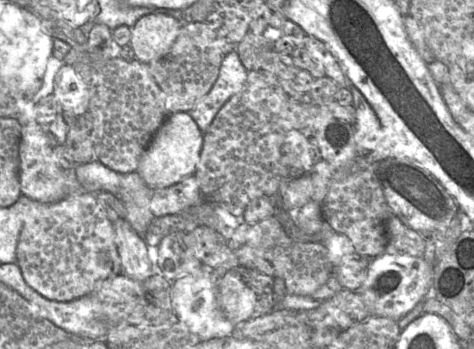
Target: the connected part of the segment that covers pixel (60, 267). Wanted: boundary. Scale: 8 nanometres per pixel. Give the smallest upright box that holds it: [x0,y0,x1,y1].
[16,192,122,302]

